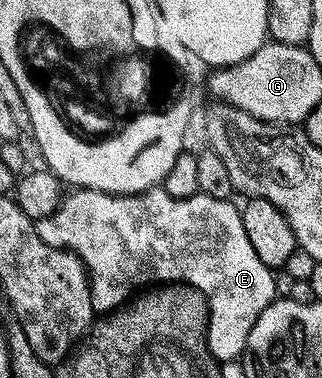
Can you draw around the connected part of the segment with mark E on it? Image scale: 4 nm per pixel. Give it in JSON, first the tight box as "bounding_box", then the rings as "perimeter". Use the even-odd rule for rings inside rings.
{"bounding_box":[35,186,276,361],"perimeter":[[[161,186],[151,187],[135,195],[110,195],[107,191],[74,189],[59,202],[58,208],[35,222],[40,241],[48,241],[53,247],[63,247],[80,256],[90,276],[90,296],[95,312],[114,311],[135,293],[151,285],[186,283],[198,287],[207,298],[215,316],[226,315],[226,319],[211,322],[207,333],[207,347],[218,361],[241,360],[248,345],[248,333],[252,325],[264,313],[264,309],[276,298],[276,275],[252,249],[248,233],[244,233],[241,210],[233,207],[230,199],[217,199],[201,193],[177,199]]]}

